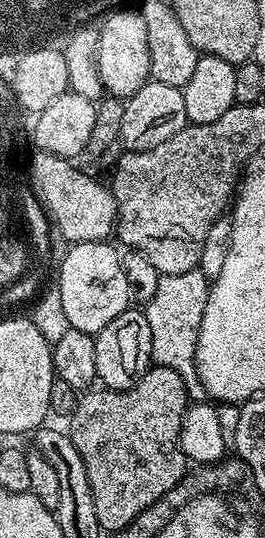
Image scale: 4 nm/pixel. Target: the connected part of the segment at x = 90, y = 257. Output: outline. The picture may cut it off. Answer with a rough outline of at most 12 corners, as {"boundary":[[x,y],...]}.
{"boundary":[[110,242],[72,243],[57,286],[68,325],[98,335],[132,306]]}

